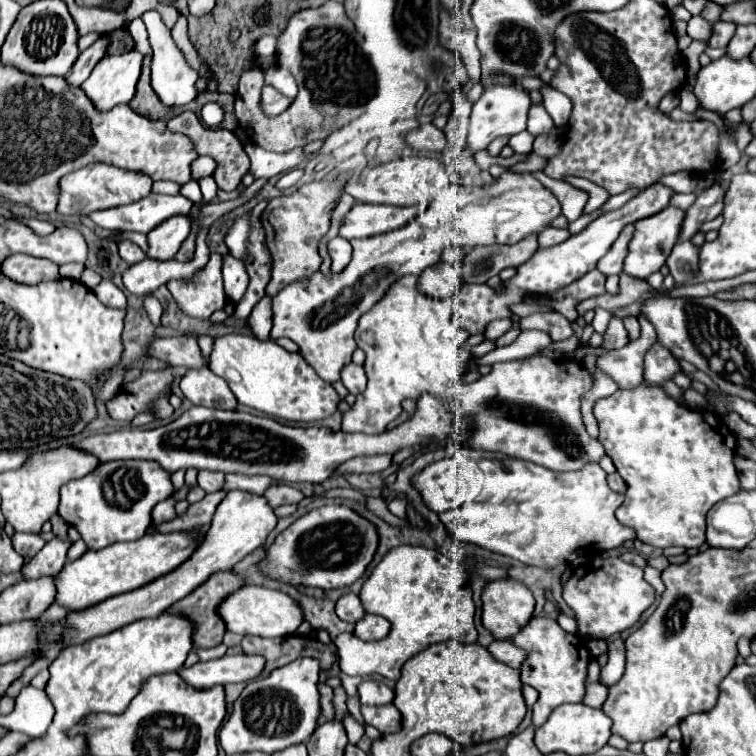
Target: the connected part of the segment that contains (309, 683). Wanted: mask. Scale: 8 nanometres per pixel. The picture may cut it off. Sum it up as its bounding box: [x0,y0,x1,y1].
[219,658,319,754]

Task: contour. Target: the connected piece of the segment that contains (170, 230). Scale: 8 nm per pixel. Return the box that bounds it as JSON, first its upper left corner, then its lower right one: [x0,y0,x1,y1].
[147,216,191,260]

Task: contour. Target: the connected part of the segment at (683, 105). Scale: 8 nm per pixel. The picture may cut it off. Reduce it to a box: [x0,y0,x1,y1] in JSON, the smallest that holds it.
[679,90,697,112]

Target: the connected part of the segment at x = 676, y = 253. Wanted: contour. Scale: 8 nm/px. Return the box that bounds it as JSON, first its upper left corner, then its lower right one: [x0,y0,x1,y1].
[667,240,699,284]

